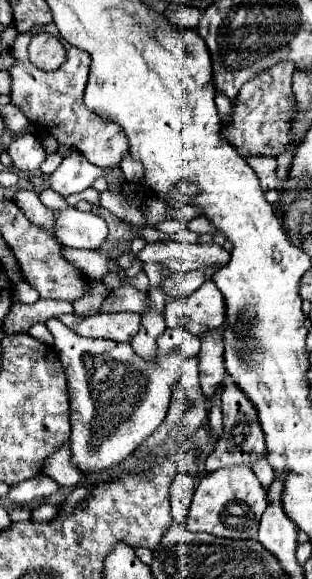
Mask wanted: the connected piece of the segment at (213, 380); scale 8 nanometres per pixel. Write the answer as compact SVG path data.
M221 329L209 331L201 339L201 351L199 351L199 385L203 389L205 397L211 397L219 385L227 377L225 365L223 365L223 335Z

